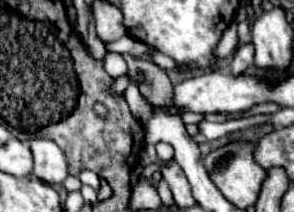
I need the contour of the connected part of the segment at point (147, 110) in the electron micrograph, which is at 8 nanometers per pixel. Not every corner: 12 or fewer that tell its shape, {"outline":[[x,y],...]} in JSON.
{"outline":[[133,84],[125,90],[125,100],[135,118],[149,120],[160,106],[148,104]]}

